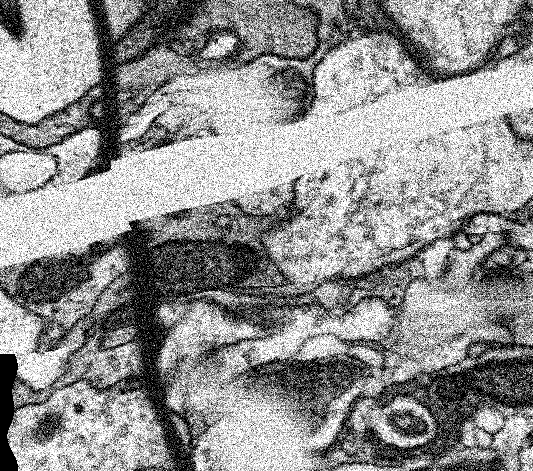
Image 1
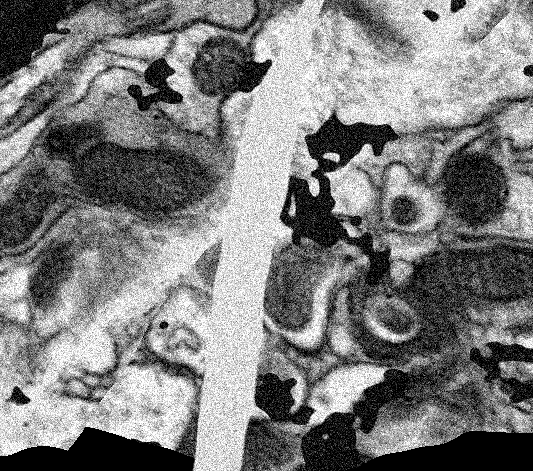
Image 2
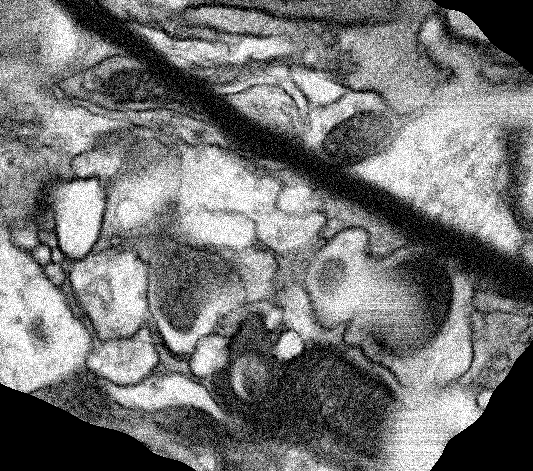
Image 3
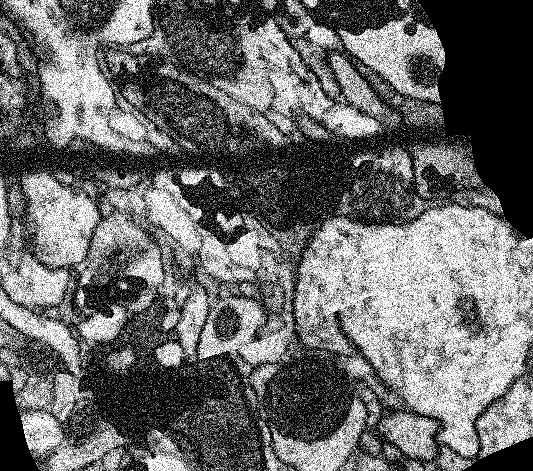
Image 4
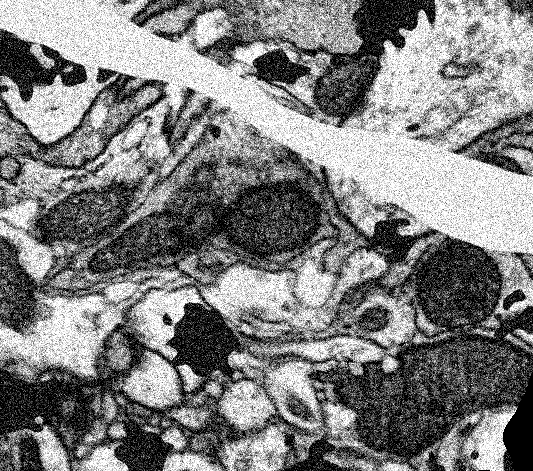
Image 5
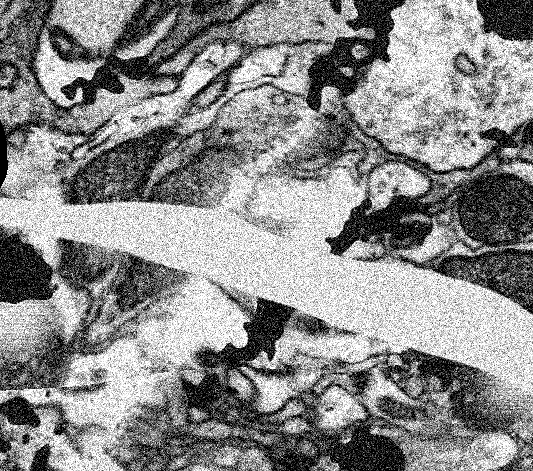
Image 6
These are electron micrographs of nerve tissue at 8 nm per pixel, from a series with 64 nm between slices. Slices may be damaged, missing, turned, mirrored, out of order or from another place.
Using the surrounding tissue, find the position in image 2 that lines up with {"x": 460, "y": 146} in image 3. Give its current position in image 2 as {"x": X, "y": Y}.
{"x": 326, "y": 38}

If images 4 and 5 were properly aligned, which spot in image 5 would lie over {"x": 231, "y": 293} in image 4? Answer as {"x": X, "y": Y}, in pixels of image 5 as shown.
{"x": 351, "y": 312}

